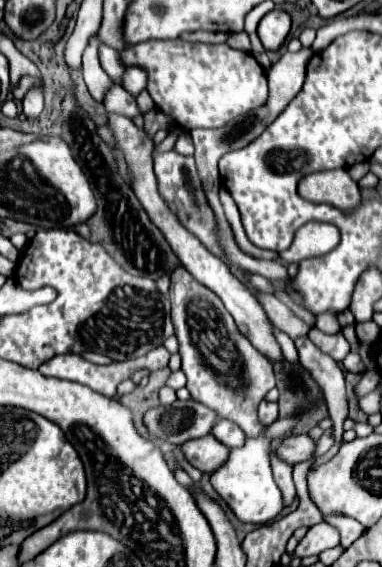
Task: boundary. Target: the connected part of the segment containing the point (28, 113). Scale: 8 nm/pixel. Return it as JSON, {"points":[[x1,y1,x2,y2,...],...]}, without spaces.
{"points":[[33,87,22,100,23,114,28,119,36,119,44,109,43,87]]}

